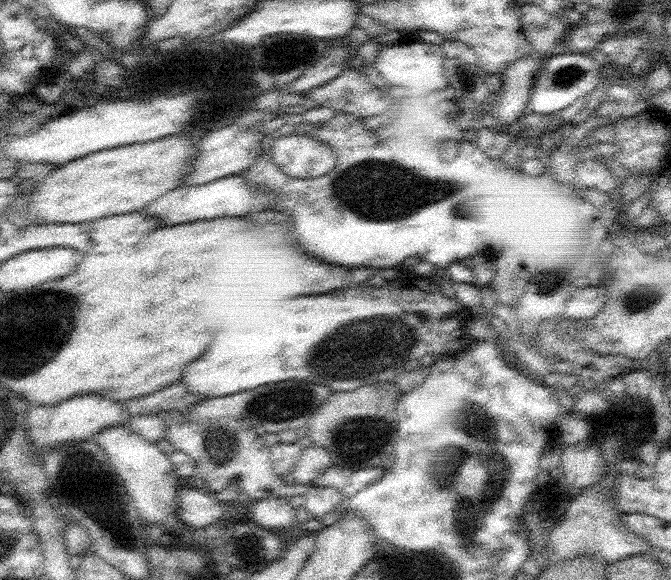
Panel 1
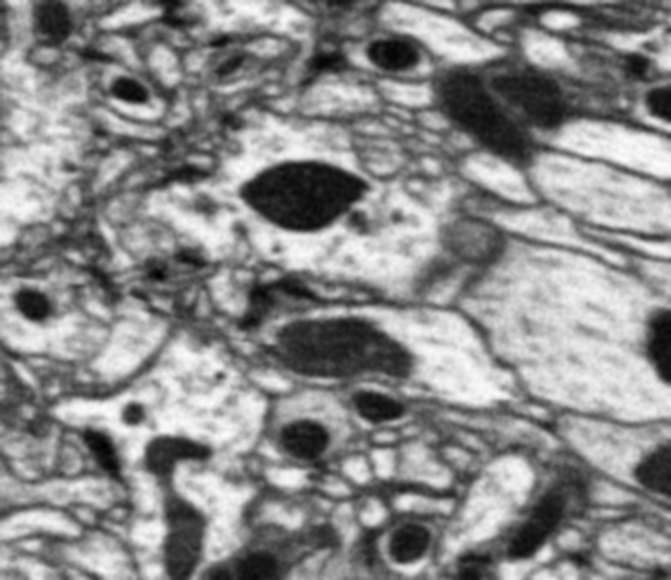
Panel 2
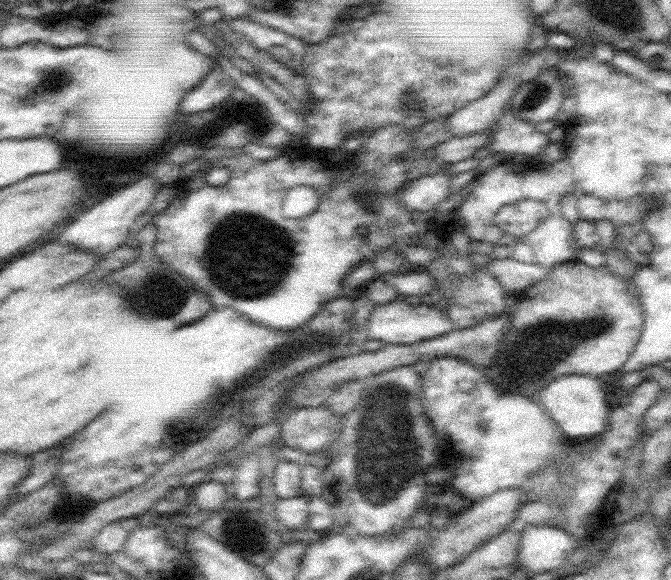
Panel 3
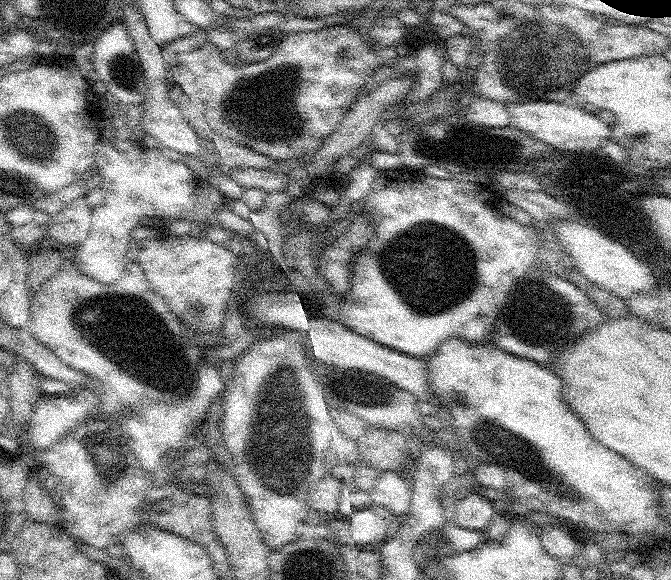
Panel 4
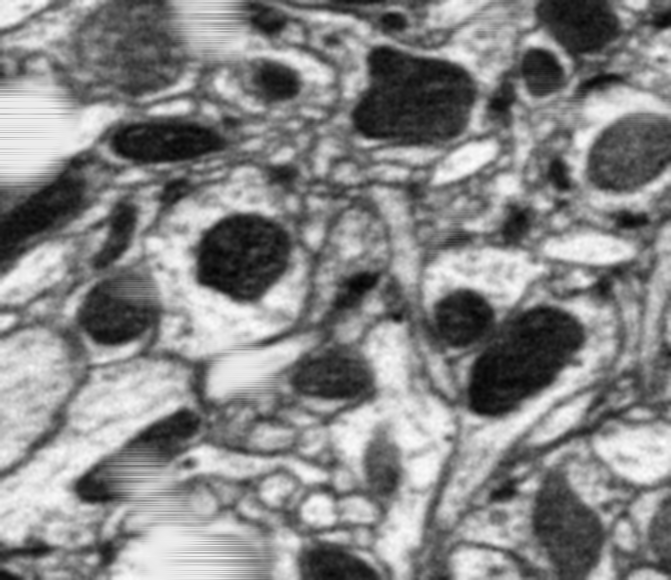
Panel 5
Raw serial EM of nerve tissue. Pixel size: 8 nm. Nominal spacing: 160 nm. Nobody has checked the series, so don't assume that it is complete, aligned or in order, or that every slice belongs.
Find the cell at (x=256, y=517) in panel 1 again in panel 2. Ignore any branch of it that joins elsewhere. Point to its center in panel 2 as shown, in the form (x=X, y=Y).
(x=371, y=512)

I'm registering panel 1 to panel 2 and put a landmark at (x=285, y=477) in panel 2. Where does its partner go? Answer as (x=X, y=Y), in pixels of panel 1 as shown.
(x=372, y=480)

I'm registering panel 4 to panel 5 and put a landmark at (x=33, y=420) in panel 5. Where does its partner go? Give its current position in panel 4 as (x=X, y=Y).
(x=642, y=434)

